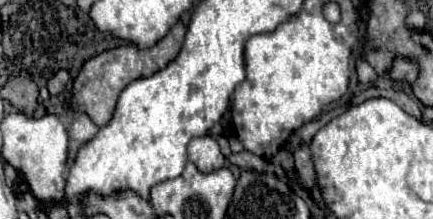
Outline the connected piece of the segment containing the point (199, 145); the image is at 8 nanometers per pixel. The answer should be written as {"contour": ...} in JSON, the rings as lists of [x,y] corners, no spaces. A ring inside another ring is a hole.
{"contour":[[[198,137],[188,143],[188,159],[202,171],[212,173],[224,167],[224,155],[218,149],[218,143],[210,137]]]}

